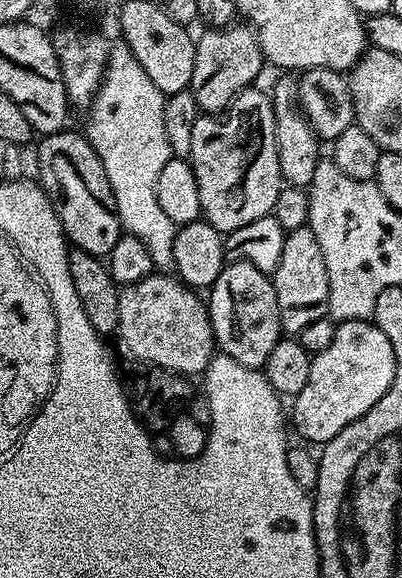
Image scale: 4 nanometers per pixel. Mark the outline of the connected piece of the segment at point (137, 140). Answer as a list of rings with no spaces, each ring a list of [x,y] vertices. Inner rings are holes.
[[[123,42],[114,43],[100,90],[89,107],[89,124],[85,129],[92,148],[103,162],[122,229],[145,244],[154,267],[159,270],[161,256],[165,256],[165,270],[172,269],[174,236],[178,229],[160,209],[155,193],[160,171],[173,158],[163,127],[165,97],[144,73],[130,48]],[[161,244],[165,244],[165,248],[161,248]]]

